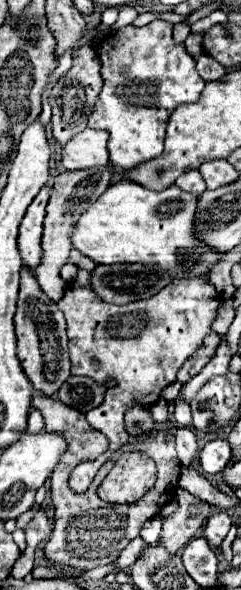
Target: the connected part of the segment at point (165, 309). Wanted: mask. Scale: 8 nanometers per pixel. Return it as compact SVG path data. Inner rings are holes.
M68 282L64 298L58 308L68 322L68 352L72 362L72 374L88 376L98 384L108 378L116 378L116 386L106 390L104 402L98 408L86 412L86 420L92 428L104 432L110 440L110 450L92 462L78 464L70 474L70 488L84 494L92 484L100 466L110 454L120 450L128 442L124 430L124 414L134 406L152 406L160 400L160 392L176 382L180 366L202 346L202 340L212 332L212 322L222 304L220 294L210 282L170 282L158 294L136 300L122 306L112 306L94 296L90 284L76 286Z

